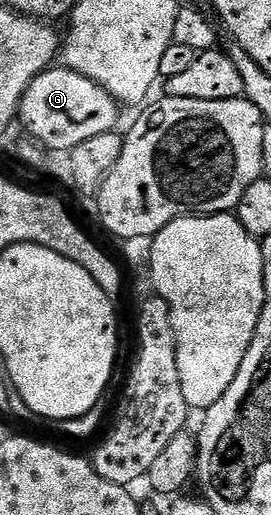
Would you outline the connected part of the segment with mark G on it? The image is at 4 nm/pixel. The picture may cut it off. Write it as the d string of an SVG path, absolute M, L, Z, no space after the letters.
M52 65L33 77L25 89L19 102L17 119L20 124L23 122L27 130L24 132L48 152L70 153L77 145L81 145L81 141L89 141L89 137L101 137L101 133L116 130L120 126L119 111L121 104L97 81L65 66Z

